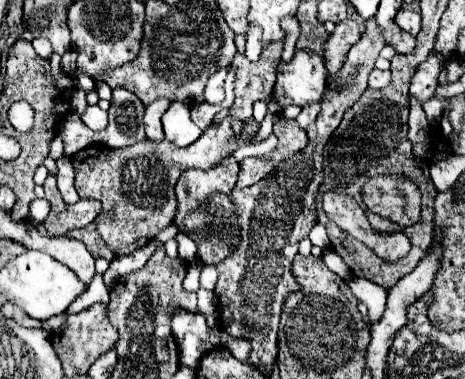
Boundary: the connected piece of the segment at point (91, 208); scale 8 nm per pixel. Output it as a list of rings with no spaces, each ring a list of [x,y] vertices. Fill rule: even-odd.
[[[49,174],[45,184],[45,198],[51,202],[51,214],[45,220],[51,236],[63,236],[71,228],[83,228],[101,214],[101,204],[95,200],[79,200],[77,204],[65,204],[57,188],[57,176]]]

